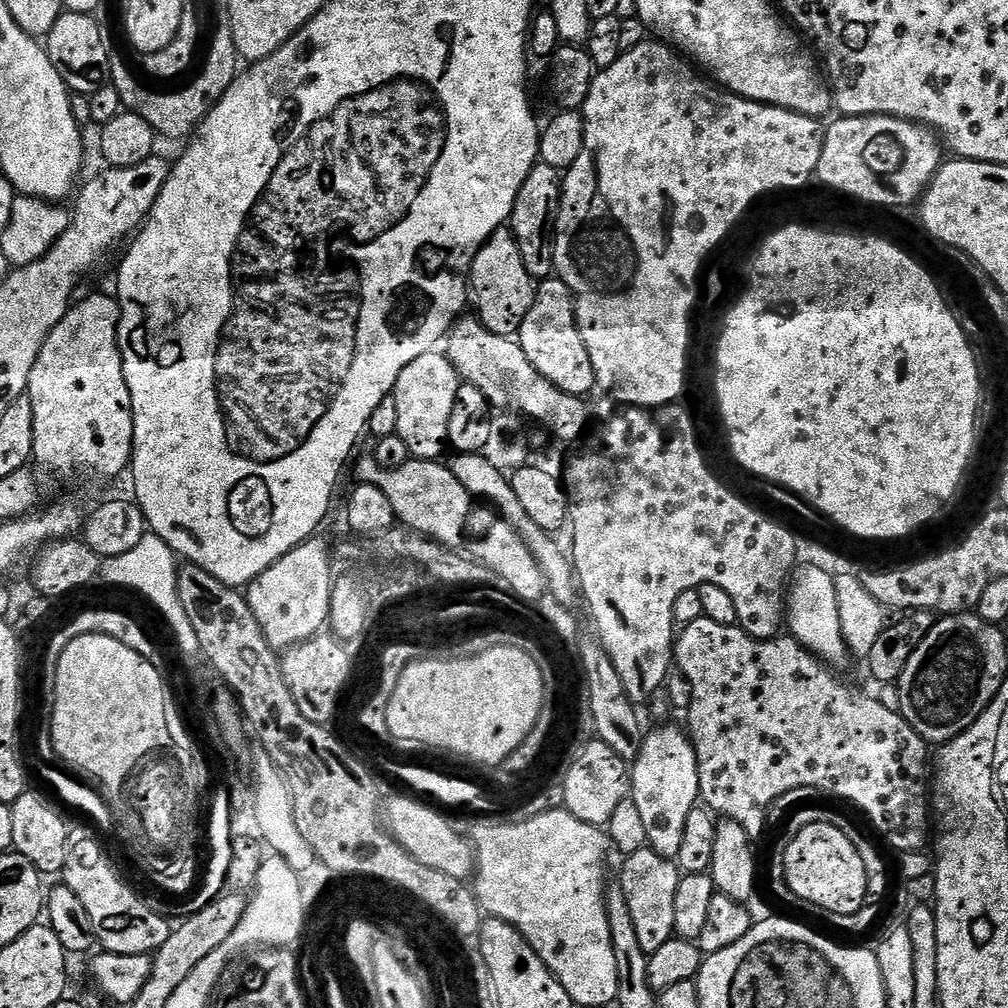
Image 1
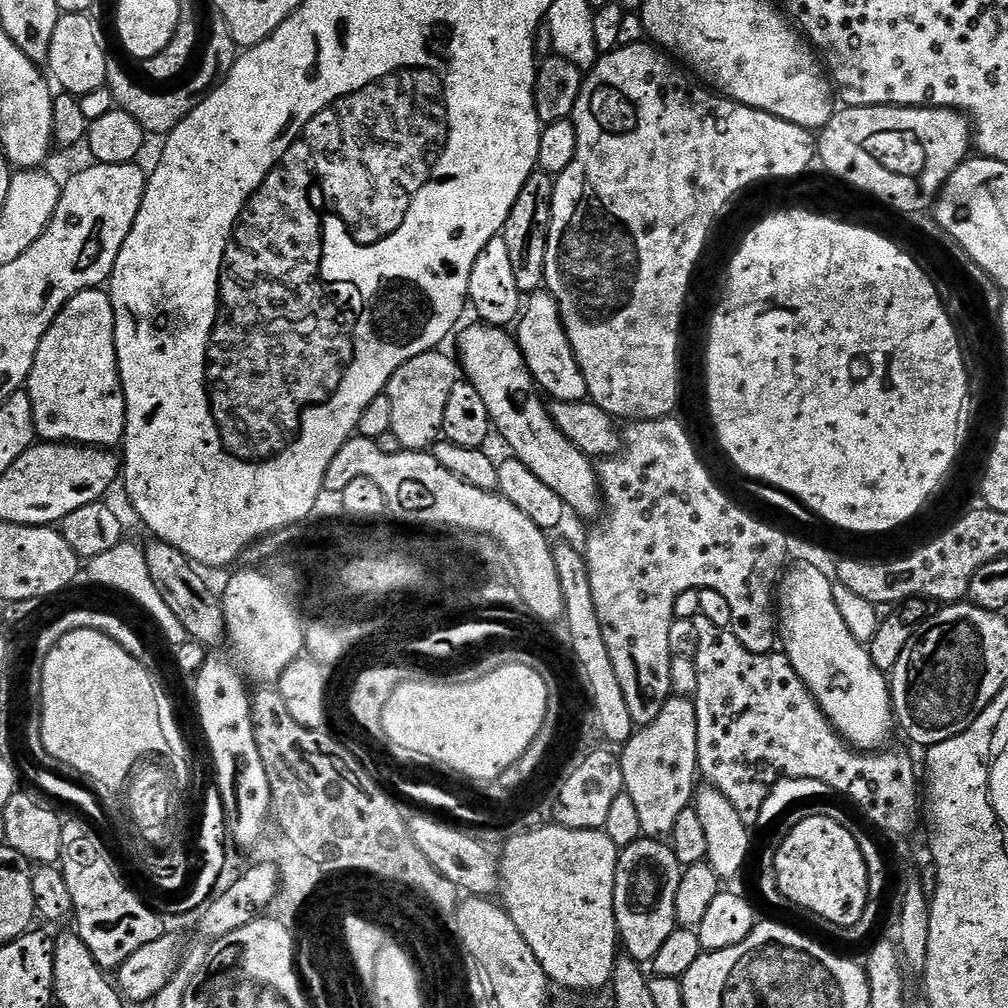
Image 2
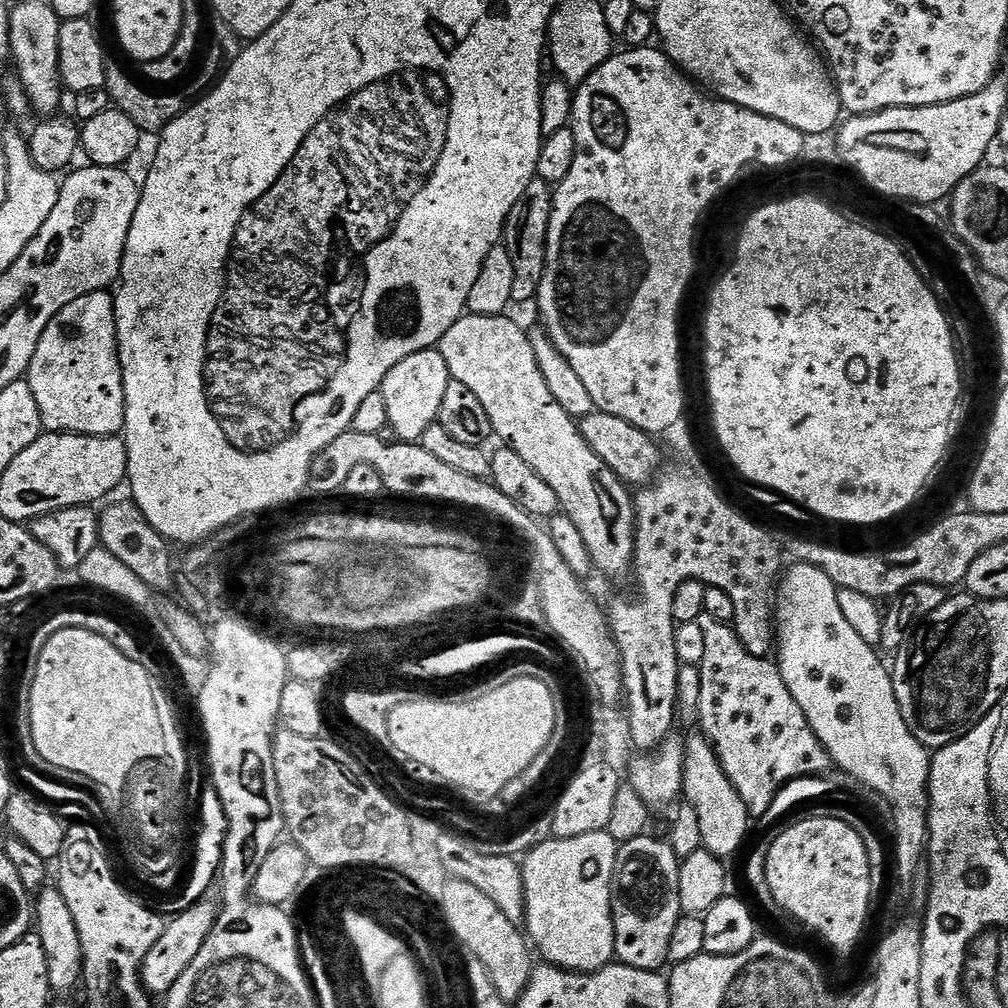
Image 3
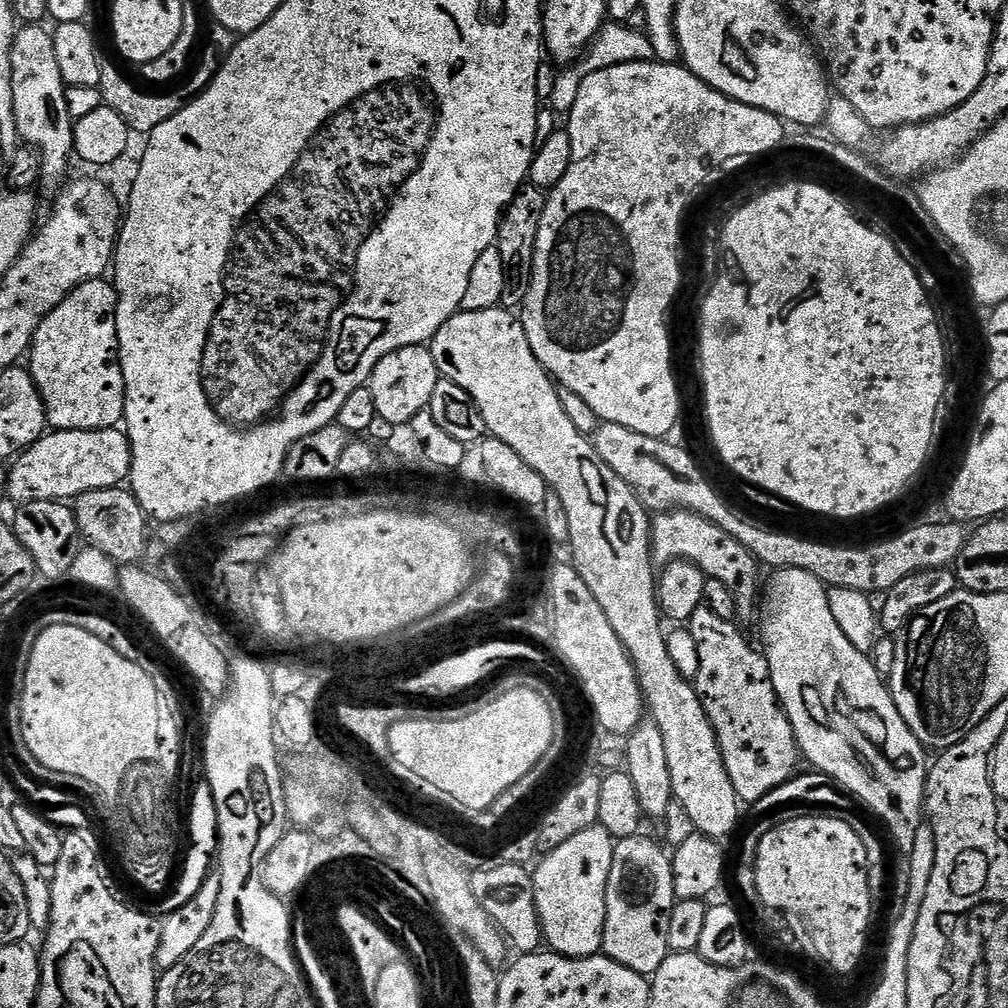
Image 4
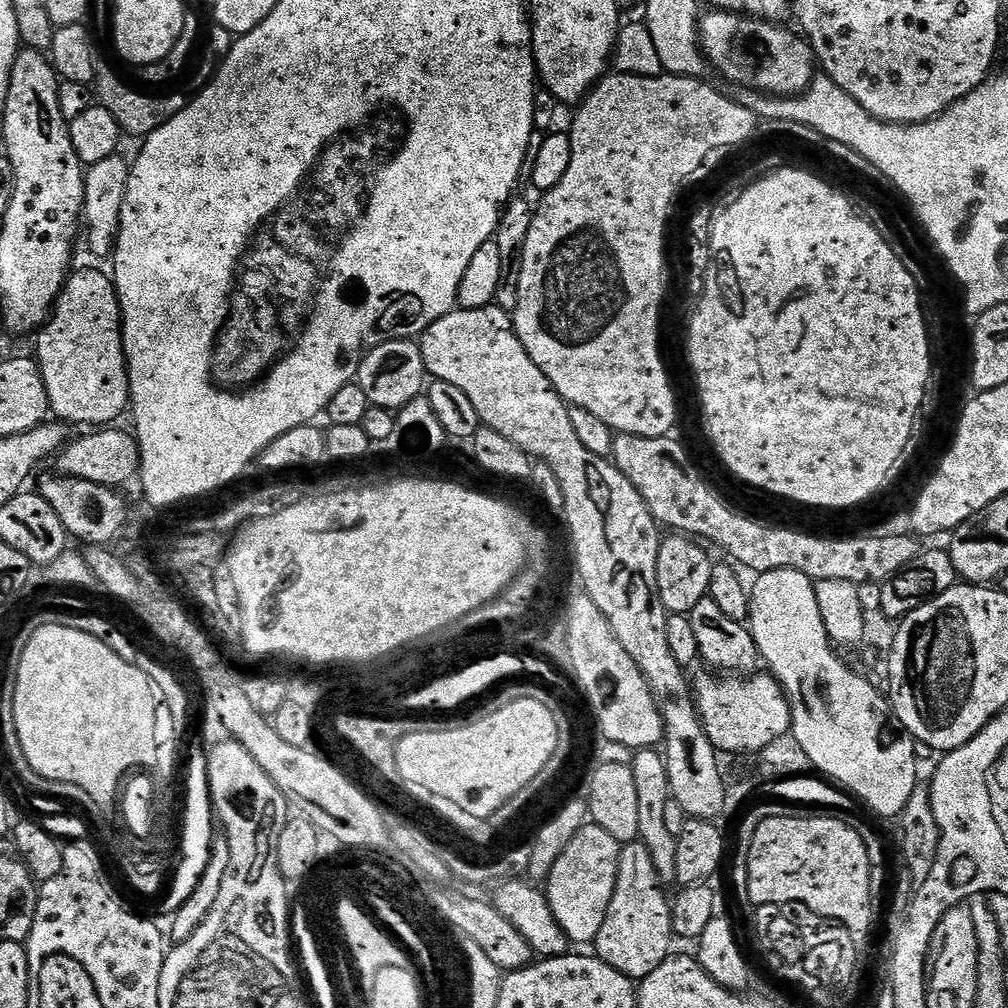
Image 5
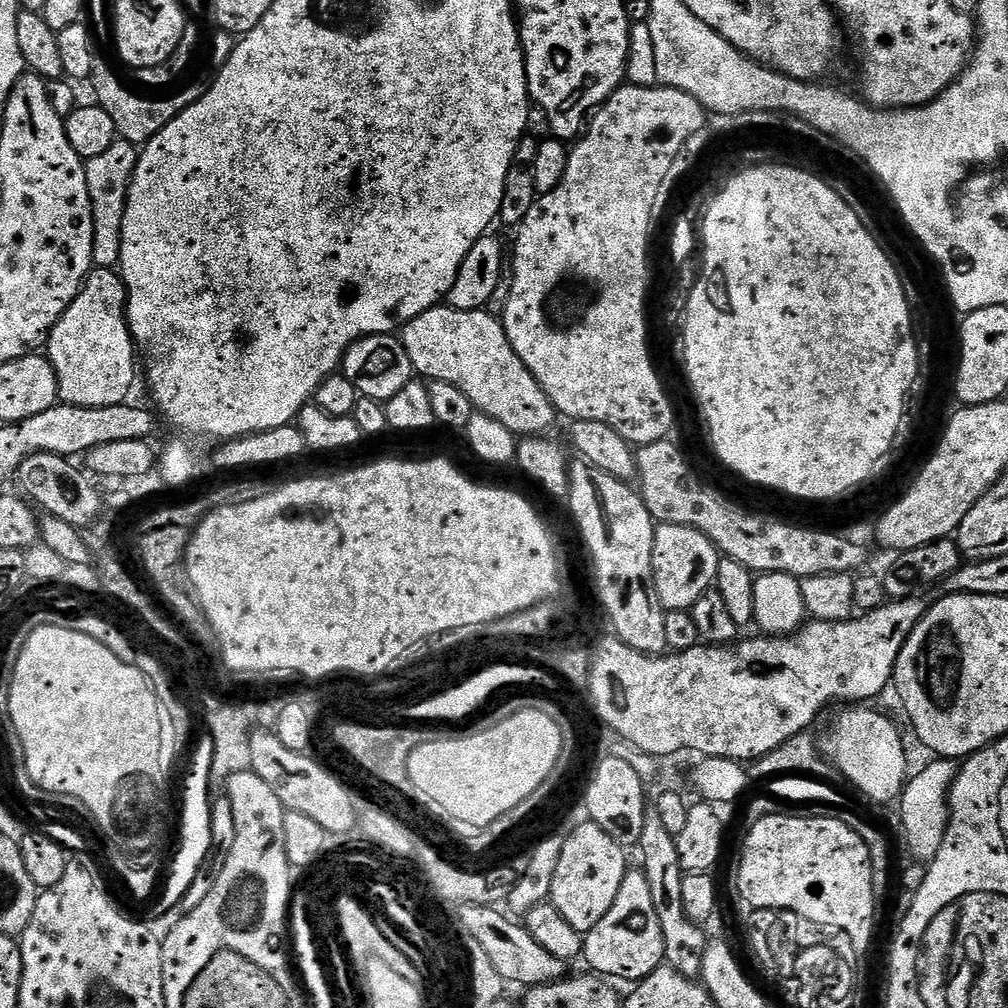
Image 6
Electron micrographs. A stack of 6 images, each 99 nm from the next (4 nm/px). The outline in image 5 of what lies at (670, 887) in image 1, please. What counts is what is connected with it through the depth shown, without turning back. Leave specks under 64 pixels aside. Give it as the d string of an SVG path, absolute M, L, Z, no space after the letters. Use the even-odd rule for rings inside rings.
M639 842L625 844L620 849L618 858L618 878L614 886L614 898L610 898L610 906L606 910L606 918L602 922L602 930L598 930L594 941L595 955L606 961L614 970L629 976L633 982L645 980L662 962L667 960L673 951L672 942L672 905L667 896L665 885L660 883L658 870L654 870L654 862L650 858L650 850Z

